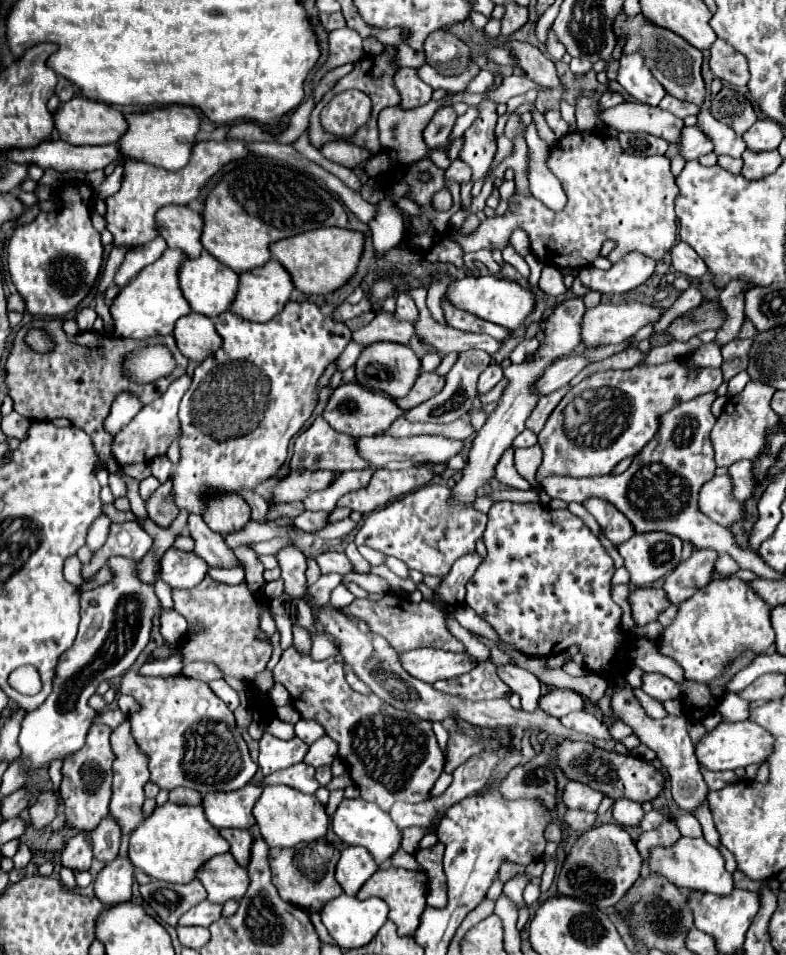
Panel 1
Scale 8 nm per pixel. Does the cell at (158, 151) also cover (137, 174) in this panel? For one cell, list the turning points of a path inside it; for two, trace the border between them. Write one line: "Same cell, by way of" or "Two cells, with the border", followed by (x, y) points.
Two cells, with the border (123, 162), (127, 160), (139, 161), (141, 164), (155, 165), (157, 168), (175, 171), (187, 165), (195, 142)

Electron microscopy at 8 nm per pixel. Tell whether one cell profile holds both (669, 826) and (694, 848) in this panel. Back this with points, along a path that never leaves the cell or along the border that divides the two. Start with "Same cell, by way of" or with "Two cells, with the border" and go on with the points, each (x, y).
Two cells, with the border (650, 871), (649, 860), (652, 854), (652, 849), (670, 848), (678, 842), (678, 839), (681, 839), (683, 837)

